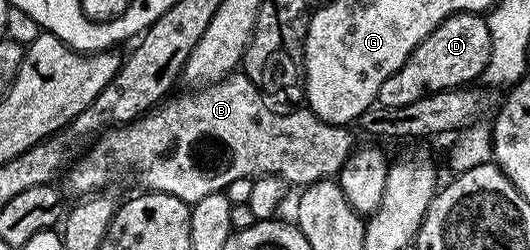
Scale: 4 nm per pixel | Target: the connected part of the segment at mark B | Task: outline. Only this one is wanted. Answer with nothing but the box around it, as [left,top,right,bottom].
[69,72,355,204]

